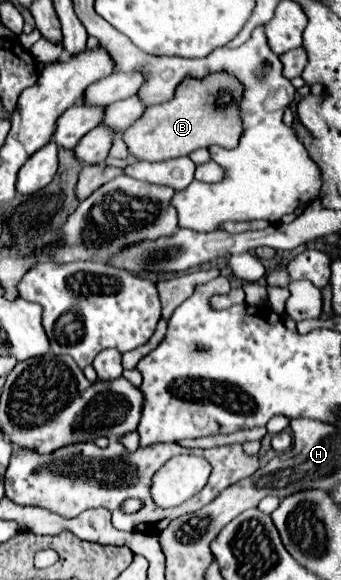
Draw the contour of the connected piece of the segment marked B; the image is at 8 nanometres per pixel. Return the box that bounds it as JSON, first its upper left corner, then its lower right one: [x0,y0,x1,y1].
[122,75,242,161]

